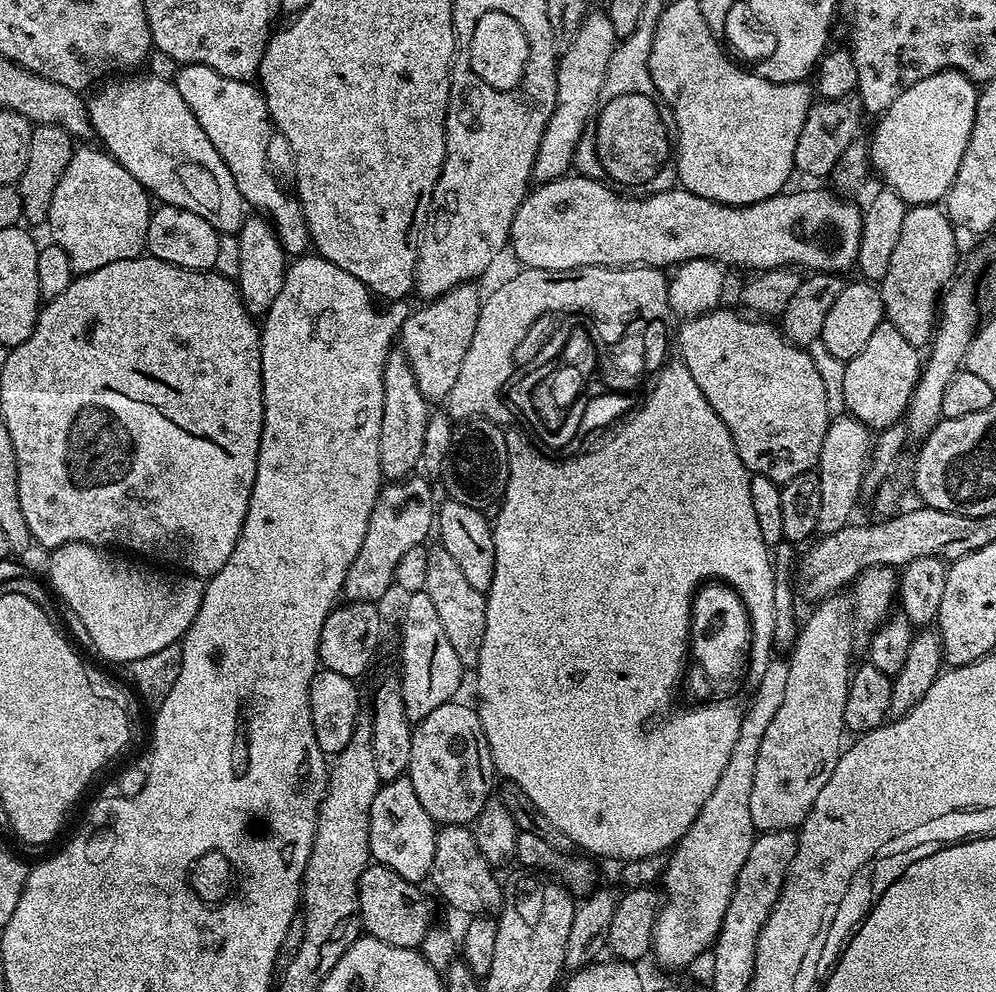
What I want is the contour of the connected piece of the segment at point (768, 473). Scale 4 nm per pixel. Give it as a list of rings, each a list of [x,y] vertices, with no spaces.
[[[719,306],[711,312],[702,313],[692,319],[685,319],[680,324],[682,325],[680,333],[676,336],[677,342],[680,343],[678,356],[679,359],[684,361],[686,370],[690,370],[694,382],[698,382],[698,390],[702,390],[706,402],[710,402],[710,406],[716,411],[718,418],[722,418],[726,430],[730,430],[730,438],[738,450],[738,458],[742,458],[742,462],[748,468],[749,473],[765,476],[773,480],[775,484],[781,485],[790,482],[790,478],[798,478],[798,474],[813,471],[820,463],[822,442],[826,438],[826,430],[830,423],[828,407],[826,406],[826,386],[822,386],[822,374],[818,374],[818,366],[810,358],[807,350],[801,345],[792,343],[777,325],[776,328],[772,325],[775,323],[764,318],[753,318],[743,311],[740,312],[735,312],[734,309],[726,308],[726,306]]]

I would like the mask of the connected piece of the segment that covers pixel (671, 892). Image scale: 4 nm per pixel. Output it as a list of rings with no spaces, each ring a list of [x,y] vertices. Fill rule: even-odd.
[[[773,658],[766,666],[765,672],[760,680],[755,681],[754,688],[756,693],[752,696],[752,705],[749,706],[740,718],[740,729],[738,730],[738,742],[734,742],[734,750],[730,750],[730,759],[726,761],[726,766],[722,769],[722,778],[718,778],[718,786],[714,786],[714,790],[710,793],[710,798],[706,798],[706,806],[702,806],[702,810],[698,814],[698,818],[694,818],[694,822],[689,828],[685,828],[684,836],[671,849],[668,856],[668,864],[662,870],[662,881],[664,880],[664,892],[662,888],[662,903],[660,910],[656,914],[656,925],[652,931],[652,947],[651,955],[656,955],[656,960],[664,968],[684,968],[687,964],[692,964],[700,955],[707,953],[712,945],[716,943],[716,936],[720,933],[722,926],[722,918],[726,918],[726,906],[730,906],[730,898],[734,894],[734,882],[738,870],[742,870],[742,862],[746,862],[746,854],[750,854],[750,846],[755,842],[758,835],[754,822],[750,818],[750,786],[754,786],[754,766],[758,763],[758,750],[762,746],[762,737],[766,734],[766,726],[770,726],[770,721],[774,718],[774,714],[778,714],[778,706],[782,706],[782,697],[786,694],[786,678],[788,677],[788,662],[784,658]]]

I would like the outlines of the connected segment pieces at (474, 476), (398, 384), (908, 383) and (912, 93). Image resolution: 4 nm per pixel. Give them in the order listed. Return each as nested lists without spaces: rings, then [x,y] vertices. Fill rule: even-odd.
[[[483,418],[462,420],[453,427],[450,450],[442,469],[447,499],[484,510],[491,500],[496,502],[503,497],[508,481],[508,448],[504,434],[505,429],[497,421]]]
[[[399,350],[389,351],[382,374],[382,430],[378,434],[380,475],[385,481],[400,482],[417,471],[422,460],[422,446],[426,442],[429,415],[429,401],[418,390],[406,354]]]
[[[880,324],[878,330],[870,334],[866,346],[862,346],[862,350],[858,350],[858,354],[845,363],[842,390],[847,415],[860,420],[869,430],[883,430],[891,424],[901,423],[905,419],[912,392],[920,381],[921,369],[921,349],[906,342],[906,338],[902,338],[892,324]]]
[[[955,70],[930,74],[898,94],[886,111],[879,113],[876,129],[868,144],[871,167],[909,206],[936,204],[948,195],[958,174],[970,130],[974,126],[977,85]]]

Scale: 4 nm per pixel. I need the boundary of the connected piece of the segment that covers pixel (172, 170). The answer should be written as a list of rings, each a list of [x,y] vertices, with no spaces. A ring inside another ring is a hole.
[[[132,74],[129,80],[116,80],[113,84],[108,84],[93,100],[87,101],[88,117],[92,119],[92,131],[96,138],[100,138],[103,151],[123,166],[126,170],[130,170],[130,174],[134,174],[134,178],[138,178],[138,182],[153,197],[157,196],[160,204],[173,204],[179,208],[186,210],[194,210],[194,214],[202,214],[202,218],[206,218],[206,222],[210,222],[210,226],[214,226],[216,231],[221,234],[239,233],[240,227],[244,225],[246,219],[246,205],[242,194],[238,190],[238,186],[234,182],[234,178],[230,174],[230,170],[226,166],[226,162],[222,162],[222,158],[218,154],[218,150],[214,150],[214,142],[210,142],[210,138],[206,138],[206,130],[202,130],[202,126],[198,126],[198,118],[194,118],[194,114],[190,110],[190,106],[186,106],[186,102],[182,98],[182,94],[178,94],[175,83],[171,80],[163,80],[151,74],[143,74],[144,76],[136,76],[140,74]]]

